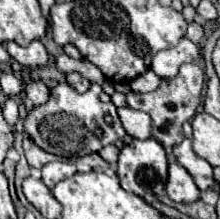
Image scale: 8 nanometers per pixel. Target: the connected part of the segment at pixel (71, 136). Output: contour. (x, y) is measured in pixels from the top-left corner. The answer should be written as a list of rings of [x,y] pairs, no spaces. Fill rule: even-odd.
[[[58,83],[50,91],[50,101],[42,107],[34,107],[28,117],[26,117],[26,131],[34,139],[38,147],[42,147],[48,153],[60,155],[60,157],[78,157],[78,155],[88,155],[96,153],[104,145],[124,145],[124,127],[122,121],[116,113],[116,107],[112,103],[102,103],[98,95],[102,93],[100,85],[92,85],[86,93],[76,93],[70,85]],[[110,113],[114,117],[114,125],[104,123],[104,115]],[[102,129],[102,137],[98,137],[94,131]]]

